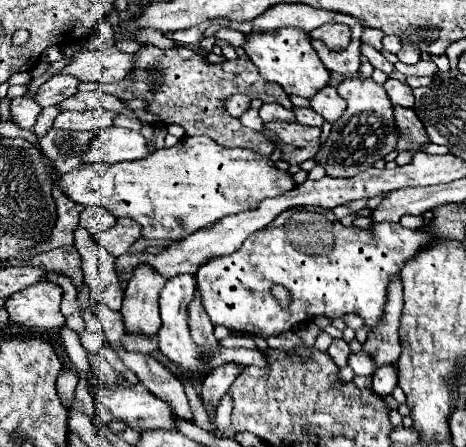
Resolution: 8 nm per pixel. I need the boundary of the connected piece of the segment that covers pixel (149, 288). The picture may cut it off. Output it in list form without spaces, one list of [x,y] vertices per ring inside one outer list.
[[[141,264],[133,270],[121,308],[129,334],[151,336],[159,330],[159,294],[165,282],[167,278],[155,272],[149,264]]]

